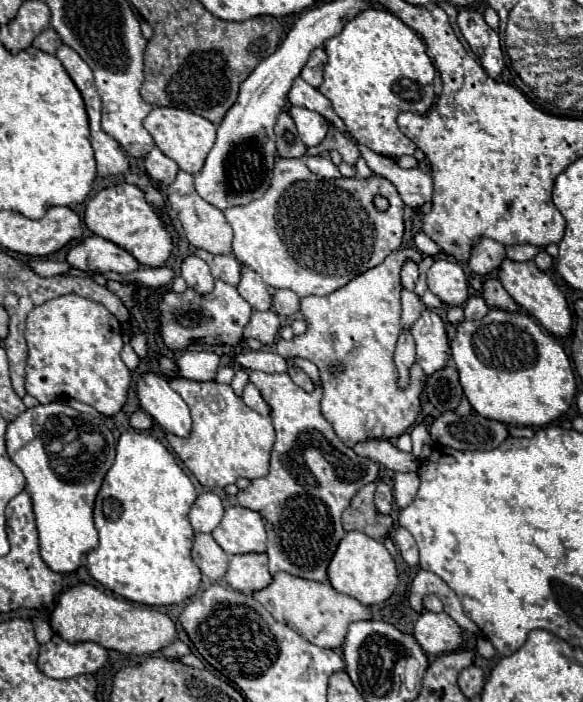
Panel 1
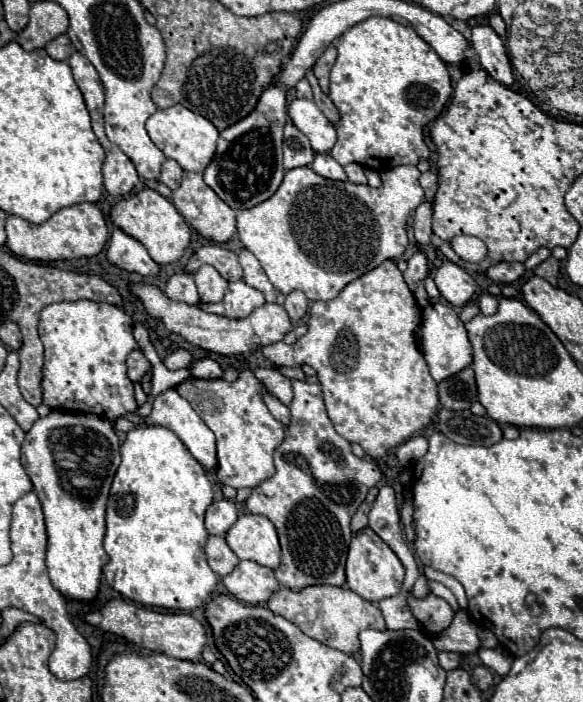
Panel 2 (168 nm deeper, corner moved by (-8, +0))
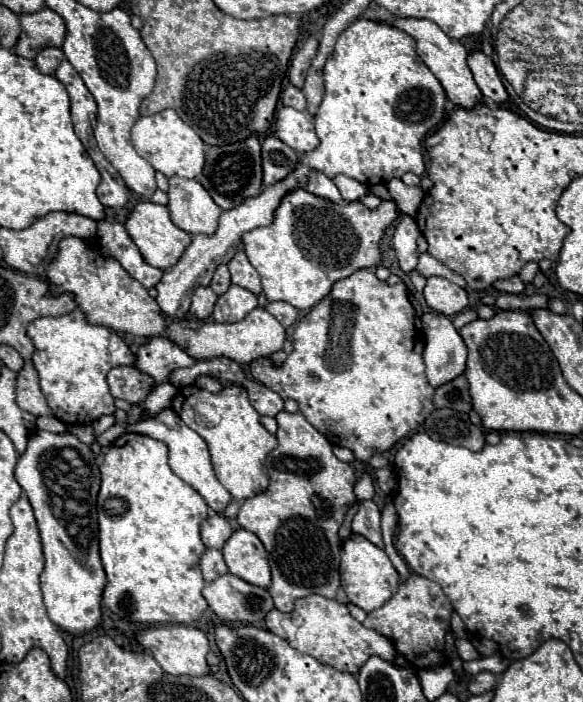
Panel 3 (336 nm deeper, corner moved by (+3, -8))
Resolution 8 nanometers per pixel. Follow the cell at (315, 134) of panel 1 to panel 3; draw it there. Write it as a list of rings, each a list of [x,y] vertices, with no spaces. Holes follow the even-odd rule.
[[[281,107],[275,119],[275,135],[297,153],[309,153],[319,145],[313,119],[305,111]]]

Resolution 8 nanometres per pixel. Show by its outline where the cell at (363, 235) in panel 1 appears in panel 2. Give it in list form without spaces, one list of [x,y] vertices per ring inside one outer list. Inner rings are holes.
[[[400,165],[400,167],[394,167],[390,171],[384,171],[384,177],[382,177],[382,187],[380,189],[372,189],[368,185],[356,185],[356,183],[350,183],[350,181],[330,181],[330,179],[324,179],[320,175],[316,175],[310,167],[296,167],[296,169],[290,169],[286,175],[284,175],[284,181],[282,185],[278,187],[278,191],[262,201],[260,205],[252,207],[252,209],[246,209],[246,211],[240,211],[236,221],[238,221],[238,237],[242,241],[242,245],[246,249],[250,249],[256,259],[260,261],[262,269],[268,273],[268,279],[270,283],[284,295],[300,289],[304,291],[304,295],[310,299],[310,301],[330,301],[334,299],[350,281],[362,277],[364,273],[372,271],[374,267],[378,267],[382,261],[386,259],[400,259],[404,255],[404,249],[408,245],[408,239],[406,239],[406,219],[420,203],[424,203],[424,189],[420,187],[418,183],[418,177],[420,177],[420,171],[414,167],[414,165]]]

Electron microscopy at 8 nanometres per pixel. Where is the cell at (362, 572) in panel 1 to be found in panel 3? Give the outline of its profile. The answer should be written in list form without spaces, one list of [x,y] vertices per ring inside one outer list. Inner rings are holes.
[[[351,533],[351,537],[345,539],[345,543],[343,543],[339,571],[341,571],[341,587],[347,593],[347,599],[367,613],[385,605],[385,601],[389,601],[389,597],[393,597],[393,593],[397,591],[397,587],[401,583],[395,567],[391,565],[389,557],[385,555],[385,551],[375,547],[371,541],[367,541],[365,537],[361,537],[357,533]]]

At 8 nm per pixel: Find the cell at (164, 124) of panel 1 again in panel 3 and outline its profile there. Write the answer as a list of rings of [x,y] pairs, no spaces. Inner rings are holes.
[[[165,109],[155,115],[141,117],[131,129],[131,141],[135,151],[141,157],[145,157],[155,171],[161,171],[167,177],[179,175],[185,179],[195,179],[203,171],[205,143],[187,123],[181,121],[181,117],[173,109]]]

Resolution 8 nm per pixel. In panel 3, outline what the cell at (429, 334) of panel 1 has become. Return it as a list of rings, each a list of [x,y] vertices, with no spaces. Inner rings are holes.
[[[429,311],[421,315],[425,333],[425,375],[431,387],[441,387],[463,375],[467,347],[447,315]]]

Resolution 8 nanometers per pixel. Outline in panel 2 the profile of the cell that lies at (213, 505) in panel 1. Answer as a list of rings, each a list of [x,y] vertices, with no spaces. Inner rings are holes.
[[[220,499],[214,501],[206,511],[206,529],[210,535],[224,537],[228,529],[236,523],[236,519],[238,519],[236,503],[230,499]]]

